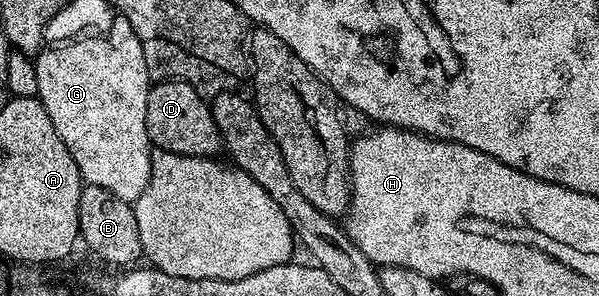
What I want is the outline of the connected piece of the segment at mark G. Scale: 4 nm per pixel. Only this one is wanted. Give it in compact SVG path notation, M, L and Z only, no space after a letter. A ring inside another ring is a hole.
M116 17L112 29L95 39L79 37L74 41L60 42L48 46L34 56L37 73L37 98L43 104L57 137L65 141L65 149L77 161L77 169L84 184L101 189L109 189L113 197L134 201L141 197L151 176L153 144L145 125L145 109L153 81L145 69L143 40L129 25L129 21Z

